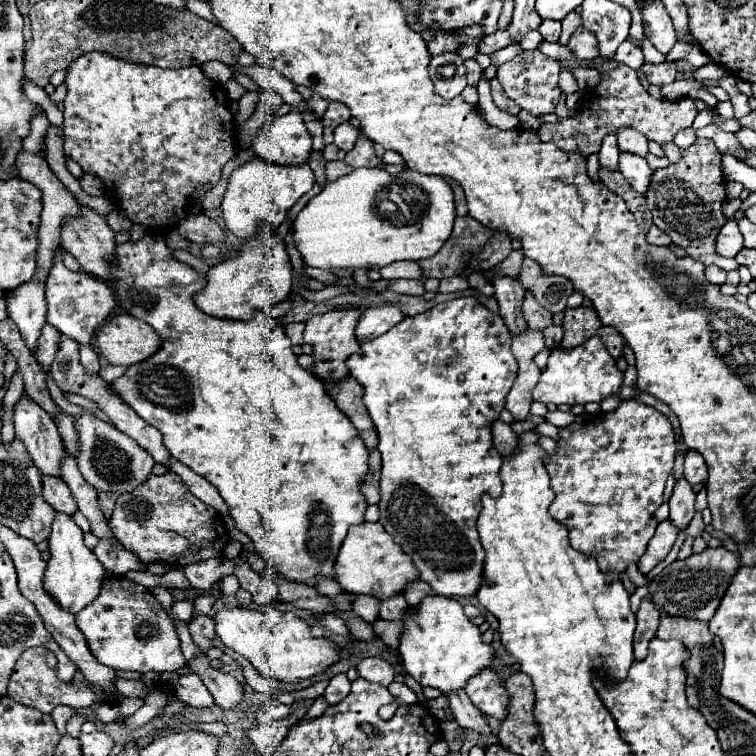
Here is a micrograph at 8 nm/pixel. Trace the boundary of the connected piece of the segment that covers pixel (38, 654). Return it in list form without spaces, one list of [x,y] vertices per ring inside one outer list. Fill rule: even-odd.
[[[32,647],[28,651],[24,651],[14,667],[14,673],[10,677],[10,685],[8,685],[8,695],[14,701],[20,701],[22,705],[34,707],[42,713],[52,713],[52,709],[56,705],[70,705],[74,709],[80,707],[88,707],[92,705],[98,695],[94,693],[92,687],[84,687],[84,685],[76,685],[76,683],[62,683],[56,675],[56,655],[52,651],[48,651],[46,647]]]

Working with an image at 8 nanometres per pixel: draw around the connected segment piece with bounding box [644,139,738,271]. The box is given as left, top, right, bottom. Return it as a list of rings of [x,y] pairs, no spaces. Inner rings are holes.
[[[696,139],[694,145],[680,151],[680,161],[664,169],[652,171],[646,205],[652,211],[652,221],[660,227],[674,245],[684,247],[688,257],[704,265],[724,265],[726,271],[738,269],[736,259],[724,259],[714,249],[714,239],[726,223],[722,205],[726,201],[726,181],[722,177],[722,153],[710,139]]]

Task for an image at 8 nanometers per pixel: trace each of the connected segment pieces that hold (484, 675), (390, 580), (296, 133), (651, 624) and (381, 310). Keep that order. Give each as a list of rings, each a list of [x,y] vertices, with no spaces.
[[[482,669],[464,685],[470,701],[486,715],[492,715],[500,721],[504,717],[504,705],[508,703],[508,693],[504,693],[502,679],[492,669]]]
[[[360,523],[348,529],[344,543],[336,555],[334,563],[334,579],[340,583],[344,591],[352,595],[374,595],[376,599],[388,599],[396,593],[402,593],[408,581],[418,579],[416,567],[402,553],[402,549],[394,543],[394,539],[384,531],[380,523]]]
[[[298,108],[264,125],[252,141],[252,151],[276,165],[302,165],[312,151],[310,133]]]
[[[644,599],[638,607],[636,613],[636,633],[634,633],[634,659],[644,659],[646,657],[646,649],[648,649],[648,641],[656,635],[658,625],[660,625],[660,611],[656,609],[656,605],[650,599]]]
[[[386,303],[380,307],[366,307],[356,325],[356,337],[360,341],[374,339],[374,337],[386,333],[402,317],[404,317],[404,313],[402,313],[400,305],[394,305],[394,303]]]

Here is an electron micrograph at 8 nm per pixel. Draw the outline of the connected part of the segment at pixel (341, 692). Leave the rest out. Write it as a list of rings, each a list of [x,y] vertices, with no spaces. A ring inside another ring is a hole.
[[[338,673],[330,679],[324,691],[324,699],[328,701],[328,705],[334,705],[334,703],[340,703],[348,693],[350,693],[350,681],[344,673]]]

